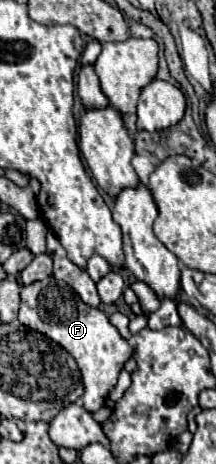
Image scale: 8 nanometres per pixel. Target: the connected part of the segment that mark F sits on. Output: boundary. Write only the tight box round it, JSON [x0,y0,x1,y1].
[17,279,133,413]

